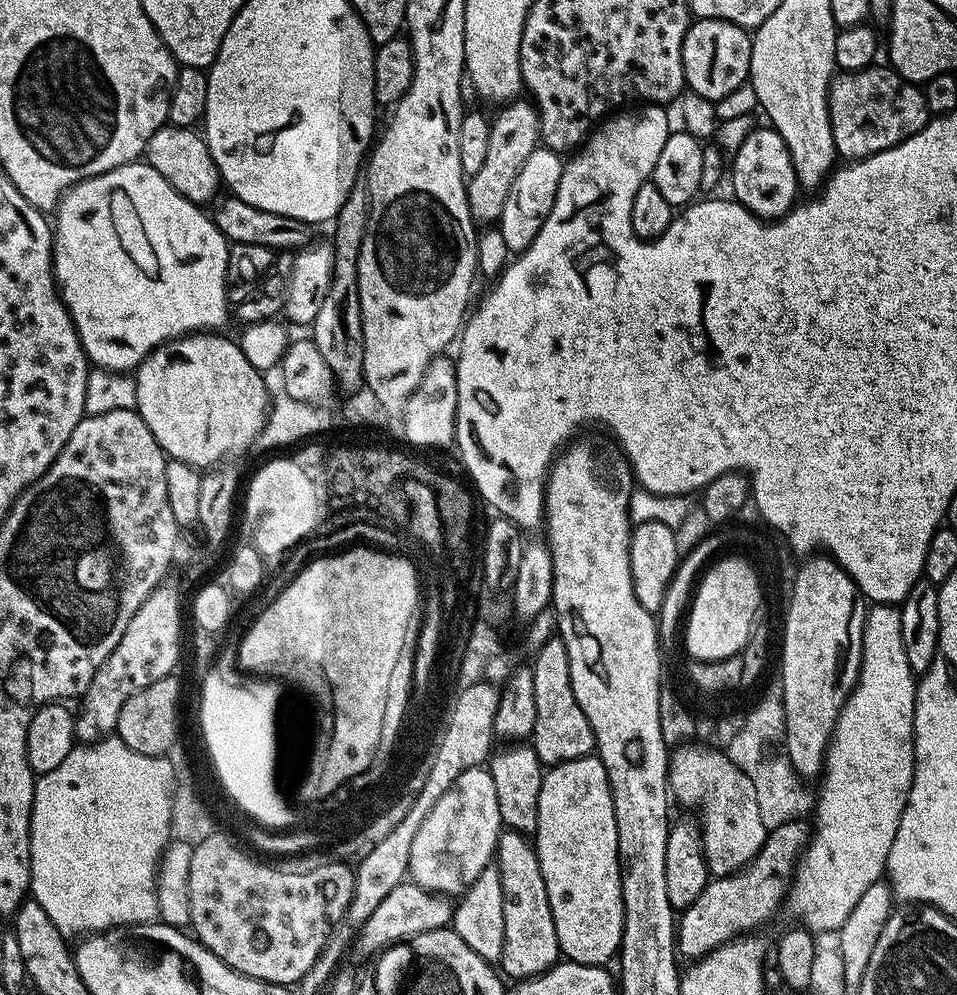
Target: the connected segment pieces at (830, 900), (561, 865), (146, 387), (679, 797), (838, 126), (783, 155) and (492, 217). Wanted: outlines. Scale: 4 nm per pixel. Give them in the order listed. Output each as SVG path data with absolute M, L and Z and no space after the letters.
M877 604L869 607L864 618L864 645L862 646L860 673L855 686L852 687L852 693L848 695L848 700L838 714L836 725L832 731L832 741L828 743L828 752L824 756L824 770L818 780L820 790L818 789L818 795L815 797L814 817L816 816L816 824L814 820L808 846L796 864L796 874L786 897L786 908L789 908L800 919L797 921L813 934L839 932L851 910L861 901L862 894L870 889L870 886L880 882L885 875L890 846L894 846L894 834L898 834L898 822L902 822L902 810L906 810L906 802L914 778L914 702L916 701L917 683L917 673L913 672L910 661L906 658L906 646L902 642L902 618L899 607L891 604Z
M593 754L590 756L583 756L582 758L574 758L570 762L562 762L561 764L551 765L545 771L544 781L542 782L542 790L538 790L538 826L534 833L534 843L536 845L536 853L538 854L538 866L542 866L542 878L546 881L546 895L550 898L550 914L554 914L554 926L558 930L558 946L560 947L560 955L564 960L572 960L576 964L599 964L601 966L607 965L608 959L615 957L620 950L620 943L622 942L622 930L624 929L624 907L622 906L622 882L620 881L620 855L618 854L618 822L614 818L614 798L612 791L608 785L608 775L606 774L606 766L600 757Z
M209 330L207 332L194 332L190 336L177 336L175 340L168 340L164 344L158 345L134 372L136 389L138 390L135 409L140 413L142 422L146 422L146 426L150 426L150 434L154 434L154 438L158 438L160 449L169 460L186 462L192 468L201 470L211 470L221 462L227 461L224 460L227 456L236 456L239 452L246 451L248 447L251 449L263 430L269 414L269 395L267 387L264 385L261 369L252 365L250 358L246 358L246 354L235 339L227 340L226 337L220 335L224 334L217 334L215 331Z
M700 742L680 744L671 753L668 762L668 786L675 803L677 800L684 808L697 808L700 811L700 820L698 819L700 841L704 847L708 871L713 877L734 875L756 857L758 850L762 850L769 830L761 821L754 782L751 775L743 767L735 765L724 750L707 747Z
M880 67L863 68L857 72L840 72L833 79L832 89L828 92L828 113L834 142L837 153L845 161L865 160L868 156L878 154L882 150L890 150L906 142L906 138L918 134L918 130L922 130L929 122L930 113L923 91L909 80L903 80L897 72L892 71L891 67Z
M771 126L752 128L748 136L738 146L735 156L731 157L732 192L731 195L748 212L753 212L762 220L778 220L797 203L798 185L794 174L794 162L790 158L790 150L786 150L786 142L782 142L782 134L778 134Z
M517 98L497 112L500 113L491 117L490 147L486 149L482 167L478 169L478 174L466 180L472 219L480 226L492 226L499 221L502 206L506 206L506 198L510 194L510 186L514 186L514 178L518 178L518 170L522 170L526 158L530 158L530 154L534 154L541 143L540 113L531 99Z

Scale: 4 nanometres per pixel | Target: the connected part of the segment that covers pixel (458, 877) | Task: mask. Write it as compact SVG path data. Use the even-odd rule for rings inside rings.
M487 767L472 768L458 776L457 780L435 803L429 816L418 829L410 848L407 875L411 883L422 886L428 892L439 892L449 898L459 897L493 863L496 855L496 843L500 837L502 825L498 814L498 797L494 791L494 778Z

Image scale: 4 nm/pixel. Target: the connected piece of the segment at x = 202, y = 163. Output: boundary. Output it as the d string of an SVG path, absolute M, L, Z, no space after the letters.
M165 124L151 135L145 148L146 162L158 170L163 177L188 201L204 206L211 203L221 185L220 173L203 135L192 128Z

